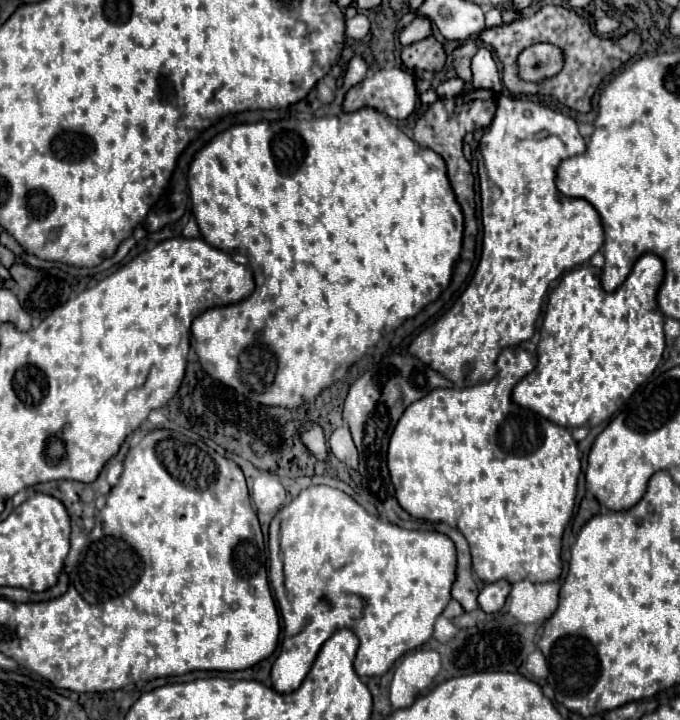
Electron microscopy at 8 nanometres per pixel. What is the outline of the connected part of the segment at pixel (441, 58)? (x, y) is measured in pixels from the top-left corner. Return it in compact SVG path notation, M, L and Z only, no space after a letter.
M426 37L418 43L404 47L402 61L410 71L440 71L446 63L446 53L436 37Z

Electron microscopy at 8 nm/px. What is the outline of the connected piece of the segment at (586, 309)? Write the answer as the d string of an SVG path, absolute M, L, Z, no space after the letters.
M642 255L628 279L612 293L602 289L600 269L580 265L564 273L560 285L552 291L548 311L540 329L538 345L538 375L526 375L512 391L514 403L550 419L566 429L596 427L608 421L626 403L626 399L642 385L656 369L664 353L664 315L658 307L658 289L664 281L664 269L658 255Z

